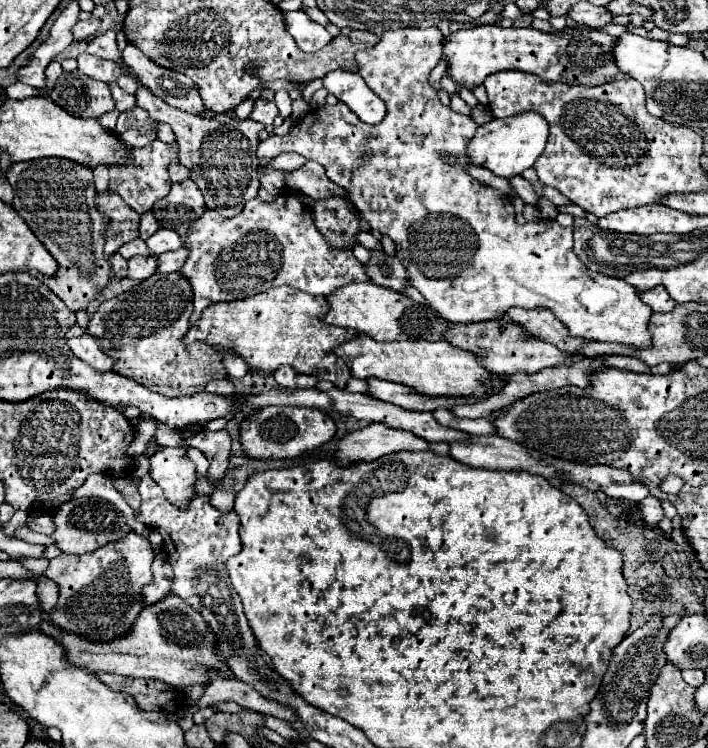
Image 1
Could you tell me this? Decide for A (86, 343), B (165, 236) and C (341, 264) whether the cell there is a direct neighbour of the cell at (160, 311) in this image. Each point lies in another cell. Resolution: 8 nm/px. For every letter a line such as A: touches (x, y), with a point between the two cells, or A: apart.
A: touches (103, 350)
B: apart
C: touches (193, 295)

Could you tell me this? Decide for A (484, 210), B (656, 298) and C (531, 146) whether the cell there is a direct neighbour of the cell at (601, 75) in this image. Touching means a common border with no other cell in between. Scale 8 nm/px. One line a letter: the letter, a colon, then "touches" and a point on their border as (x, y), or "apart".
A: touches (443, 46)
B: apart
C: apart

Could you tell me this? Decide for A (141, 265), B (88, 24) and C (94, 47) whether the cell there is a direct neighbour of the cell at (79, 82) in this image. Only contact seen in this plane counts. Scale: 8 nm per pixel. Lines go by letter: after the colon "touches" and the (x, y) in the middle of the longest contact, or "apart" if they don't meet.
A: apart
B: apart
C: apart

